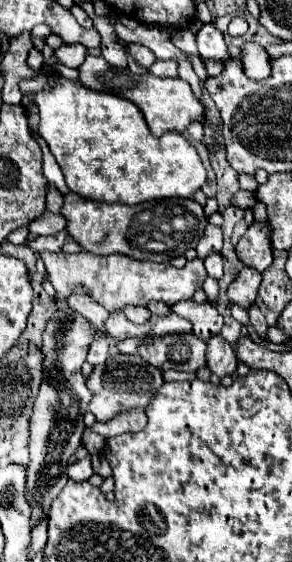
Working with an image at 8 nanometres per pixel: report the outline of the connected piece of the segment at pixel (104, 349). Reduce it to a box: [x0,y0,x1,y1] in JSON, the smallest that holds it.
[88,336,108,364]

